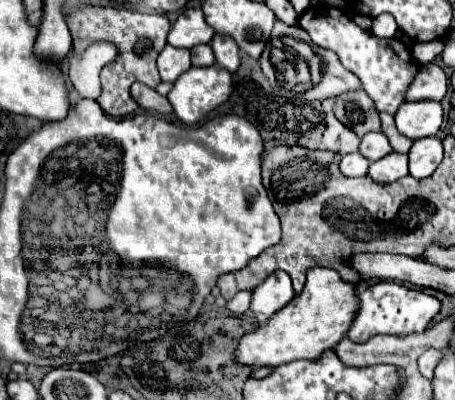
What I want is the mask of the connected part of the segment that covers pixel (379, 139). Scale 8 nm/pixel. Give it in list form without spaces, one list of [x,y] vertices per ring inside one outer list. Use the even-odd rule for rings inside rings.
[[[368,132],[368,134],[362,138],[358,152],[360,152],[364,158],[368,158],[370,162],[374,162],[374,160],[380,160],[382,156],[390,154],[392,148],[390,148],[388,138],[386,138],[382,132]]]

